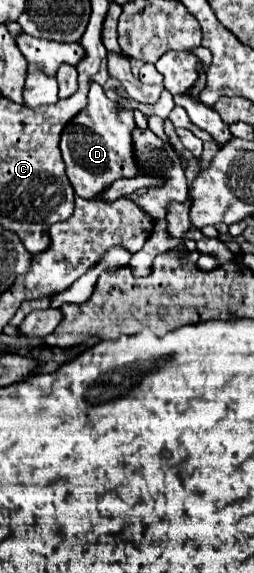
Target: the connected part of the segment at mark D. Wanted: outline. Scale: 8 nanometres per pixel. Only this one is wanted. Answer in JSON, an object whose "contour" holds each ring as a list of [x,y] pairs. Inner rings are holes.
{"contour":[[[91,85],[87,107],[65,127],[61,135],[61,153],[67,165],[67,177],[75,193],[83,199],[101,199],[103,191],[121,177],[137,177],[139,165],[133,153],[133,113],[113,113],[113,101],[107,99],[101,85]]]}

